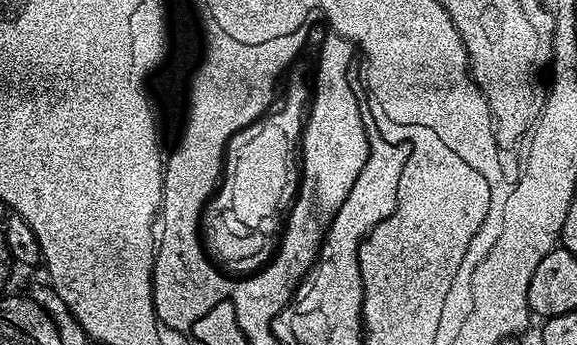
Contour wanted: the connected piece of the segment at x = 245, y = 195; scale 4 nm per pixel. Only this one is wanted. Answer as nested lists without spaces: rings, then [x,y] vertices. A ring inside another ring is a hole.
[[[290,80],[283,86],[283,92],[286,96],[279,110],[267,112],[251,125],[243,127],[233,134],[225,147],[221,181],[216,194],[206,203],[201,221],[201,236],[206,242],[206,253],[214,263],[223,256],[225,260],[255,256],[261,244],[265,244],[265,230],[261,234],[261,228],[243,226],[265,224],[265,218],[269,218],[273,206],[281,206],[287,196],[293,194],[291,183],[299,178],[298,152],[311,98],[311,86],[306,80]],[[221,224],[225,232],[231,228],[231,234],[223,236]]]

